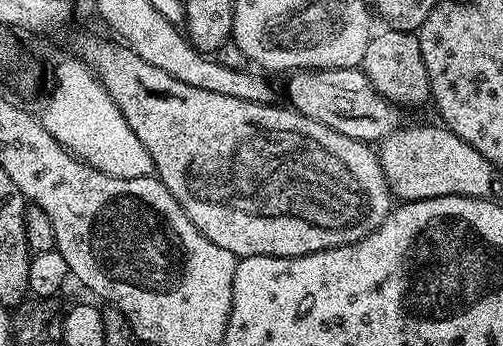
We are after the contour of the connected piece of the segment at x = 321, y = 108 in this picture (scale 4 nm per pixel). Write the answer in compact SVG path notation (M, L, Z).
M360 68L297 70L288 80L288 103L294 112L302 112L307 118L323 122L331 126L331 130L347 134L347 138L380 142L402 127L402 109L389 100L384 100Z

